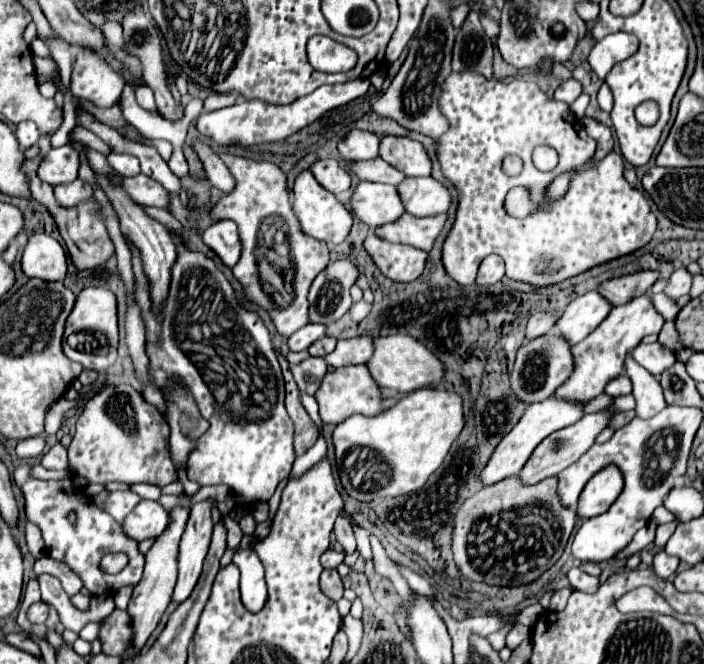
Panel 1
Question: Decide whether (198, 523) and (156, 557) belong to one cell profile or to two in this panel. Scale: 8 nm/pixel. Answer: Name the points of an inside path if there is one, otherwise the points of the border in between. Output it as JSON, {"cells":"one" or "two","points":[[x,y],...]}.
{"cells":"two","points":[[173,602],[173,588],[176,586],[177,583],[178,572],[177,556],[179,556],[180,541],[182,535],[184,534],[191,513],[191,509]]}

